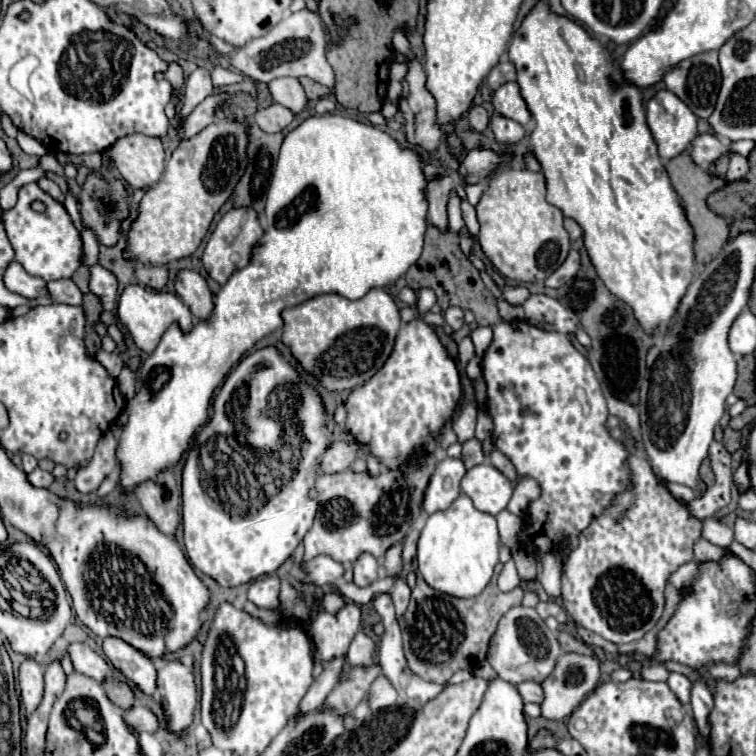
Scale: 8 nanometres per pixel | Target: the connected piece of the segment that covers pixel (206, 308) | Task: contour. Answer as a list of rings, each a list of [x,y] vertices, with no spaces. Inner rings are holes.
[[[181,270],[175,278],[175,290],[197,320],[203,320],[213,310],[213,294],[209,292],[207,282],[199,272]]]

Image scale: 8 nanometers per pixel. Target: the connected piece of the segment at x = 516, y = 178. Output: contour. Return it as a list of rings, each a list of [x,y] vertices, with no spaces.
[[[503,170],[495,174],[477,204],[481,224],[479,244],[501,276],[519,282],[539,282],[551,276],[567,258],[571,240],[563,228],[563,212],[545,200],[547,182],[541,172]]]

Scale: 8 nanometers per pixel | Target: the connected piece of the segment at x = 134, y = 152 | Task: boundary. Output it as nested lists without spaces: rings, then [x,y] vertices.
[[[129,134],[105,150],[105,156],[117,166],[131,188],[153,186],[165,168],[165,150],[161,138]]]

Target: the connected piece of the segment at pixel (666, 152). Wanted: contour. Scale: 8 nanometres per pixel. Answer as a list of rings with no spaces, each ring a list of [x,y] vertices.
[[[659,90],[647,104],[647,124],[659,146],[659,156],[667,162],[679,156],[697,138],[697,116],[669,90]]]

